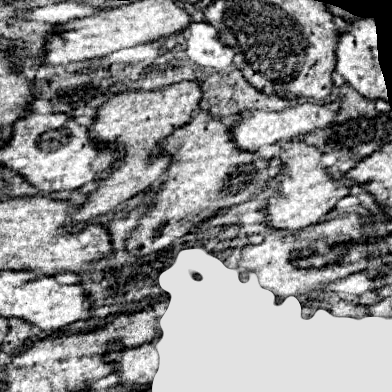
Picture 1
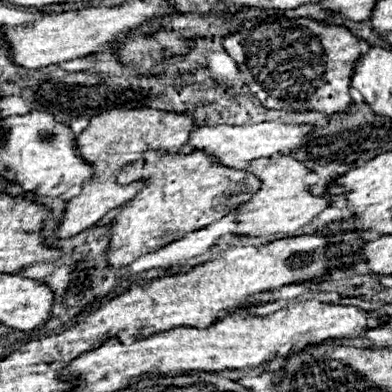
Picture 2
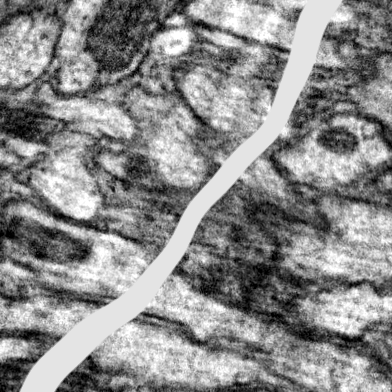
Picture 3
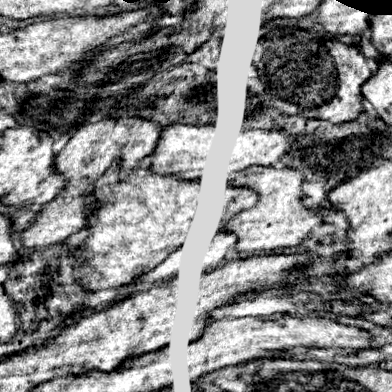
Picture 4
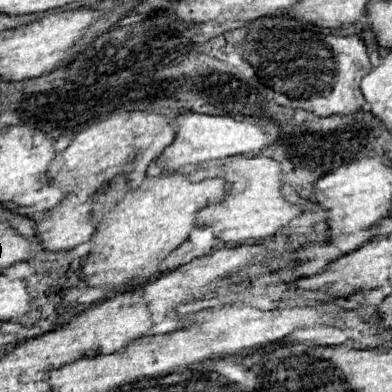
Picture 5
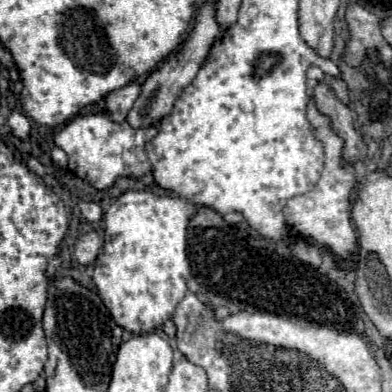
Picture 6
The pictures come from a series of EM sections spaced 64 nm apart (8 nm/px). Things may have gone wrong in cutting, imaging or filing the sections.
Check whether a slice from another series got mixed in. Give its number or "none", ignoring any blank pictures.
6

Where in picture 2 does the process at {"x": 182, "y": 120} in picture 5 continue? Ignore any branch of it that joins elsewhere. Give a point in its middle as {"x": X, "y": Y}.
{"x": 231, "y": 147}

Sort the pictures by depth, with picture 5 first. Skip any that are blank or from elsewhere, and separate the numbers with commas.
5, 4, 2, 1, 3

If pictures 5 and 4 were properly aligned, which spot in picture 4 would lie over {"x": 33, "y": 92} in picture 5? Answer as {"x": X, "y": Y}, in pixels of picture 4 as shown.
{"x": 26, "y": 96}

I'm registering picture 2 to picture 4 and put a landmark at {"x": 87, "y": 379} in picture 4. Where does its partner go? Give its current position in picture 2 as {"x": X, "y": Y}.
{"x": 103, "y": 357}

